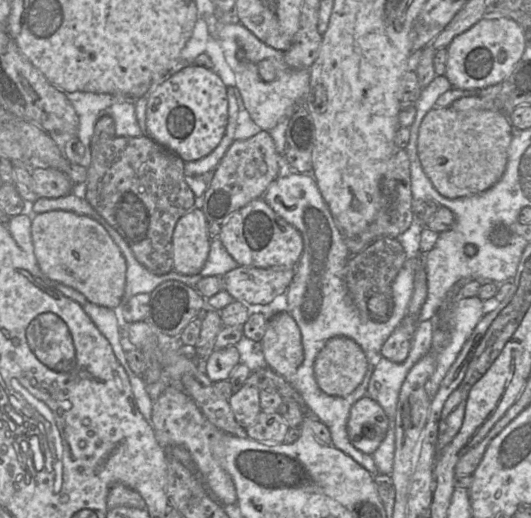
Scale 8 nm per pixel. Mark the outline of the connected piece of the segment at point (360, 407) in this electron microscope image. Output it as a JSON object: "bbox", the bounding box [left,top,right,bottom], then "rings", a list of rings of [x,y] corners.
{"bbox":[347,396,389,454],"rings":[[[365,396],[353,404],[347,422],[350,443],[365,454],[373,454],[383,441],[389,419],[382,407]]]}

